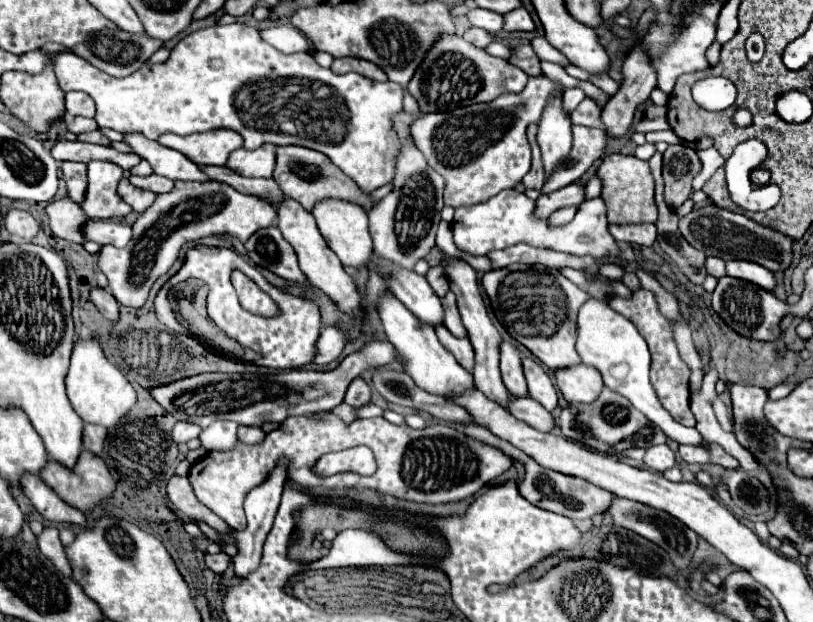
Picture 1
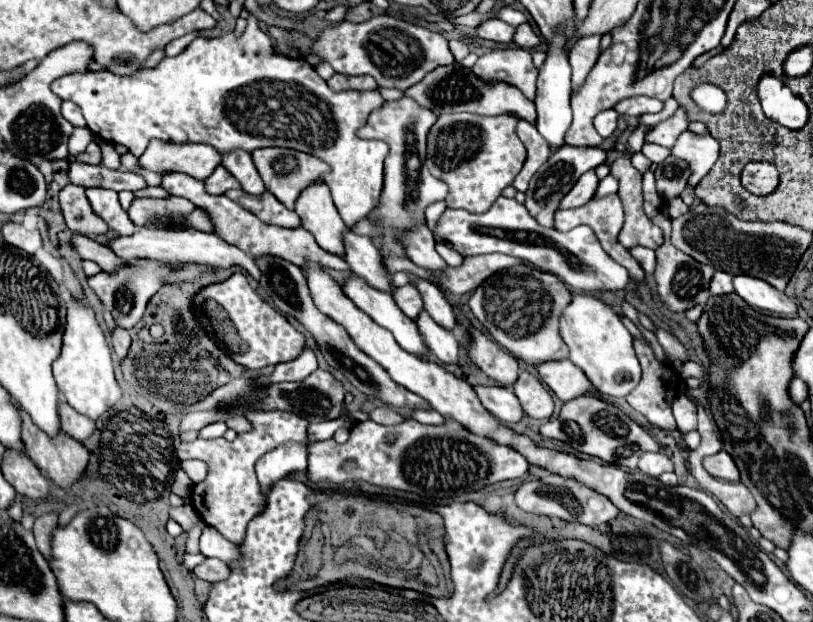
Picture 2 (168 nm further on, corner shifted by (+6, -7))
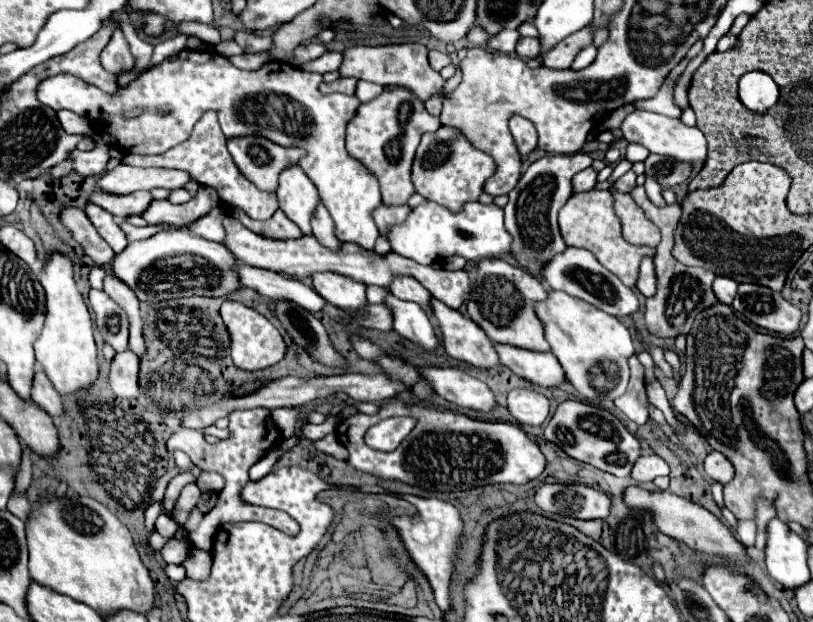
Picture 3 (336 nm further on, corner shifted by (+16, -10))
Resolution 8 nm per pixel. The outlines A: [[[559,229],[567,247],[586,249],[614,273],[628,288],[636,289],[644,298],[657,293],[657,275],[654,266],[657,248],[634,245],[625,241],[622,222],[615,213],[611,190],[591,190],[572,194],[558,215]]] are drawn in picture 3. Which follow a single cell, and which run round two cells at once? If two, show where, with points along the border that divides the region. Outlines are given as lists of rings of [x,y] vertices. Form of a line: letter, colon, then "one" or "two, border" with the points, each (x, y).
A: two, border (652, 258), (646, 256), (641, 261), (638, 277), (634, 285), (635, 288)

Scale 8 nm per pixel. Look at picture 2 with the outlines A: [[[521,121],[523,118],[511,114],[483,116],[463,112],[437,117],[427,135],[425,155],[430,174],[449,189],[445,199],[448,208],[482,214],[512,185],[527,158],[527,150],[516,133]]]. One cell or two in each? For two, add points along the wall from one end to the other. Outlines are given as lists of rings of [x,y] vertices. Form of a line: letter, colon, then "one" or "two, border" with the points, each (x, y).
A: one

